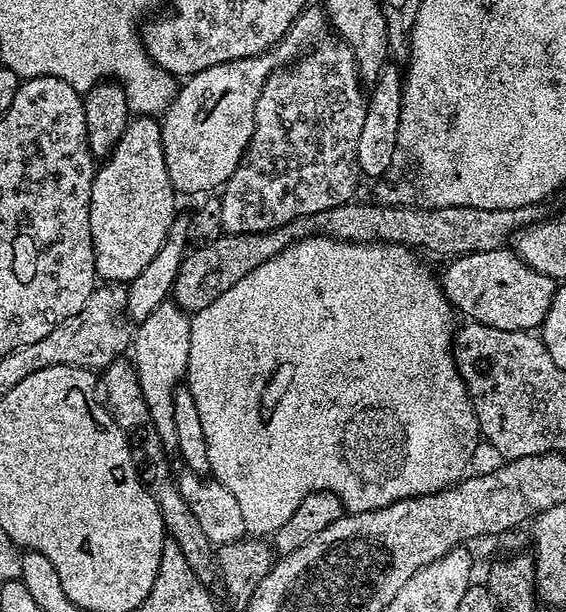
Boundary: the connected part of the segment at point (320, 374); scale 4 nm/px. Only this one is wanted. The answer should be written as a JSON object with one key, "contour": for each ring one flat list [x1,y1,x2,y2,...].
{"contour":[[309,235,306,239,295,239,292,245,288,245,280,253,276,253,270,261,264,261,264,265,252,269,236,285,232,285,222,294,220,299,212,307,205,307,196,312,196,321,191,322,192,345,188,353,188,369,186,370,185,386,190,388,193,399,196,401,196,409,200,412,200,422,204,428,204,441,208,441,208,461,210,462,209,474,218,482,224,484,228,493,236,497,240,505,240,513,244,517,244,525,247,532,254,537,270,537,275,531,296,513,300,506,300,501,308,497,308,493,313,491,331,491,340,497,343,508,347,512,371,511,392,505,401,499,411,499,417,495,431,495,437,491,444,491,447,487,453,487,455,483,462,482,467,474,466,466,470,463,470,458,474,455,474,442,479,442,480,432,478,430,478,418,474,416,474,406,470,404,470,394,466,391,466,383,462,380,462,374,458,371,458,365,454,361,452,350,452,340,456,334,456,322,454,323,455,312,452,304,442,291,442,285,437,274,434,275,417,259,415,252,403,243,346,243,340,239,332,239,327,235]]}

